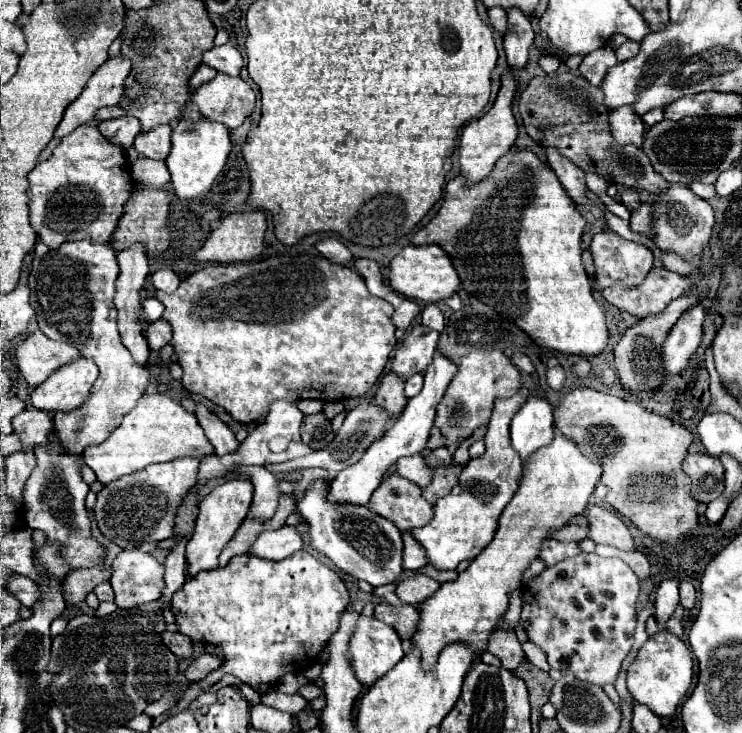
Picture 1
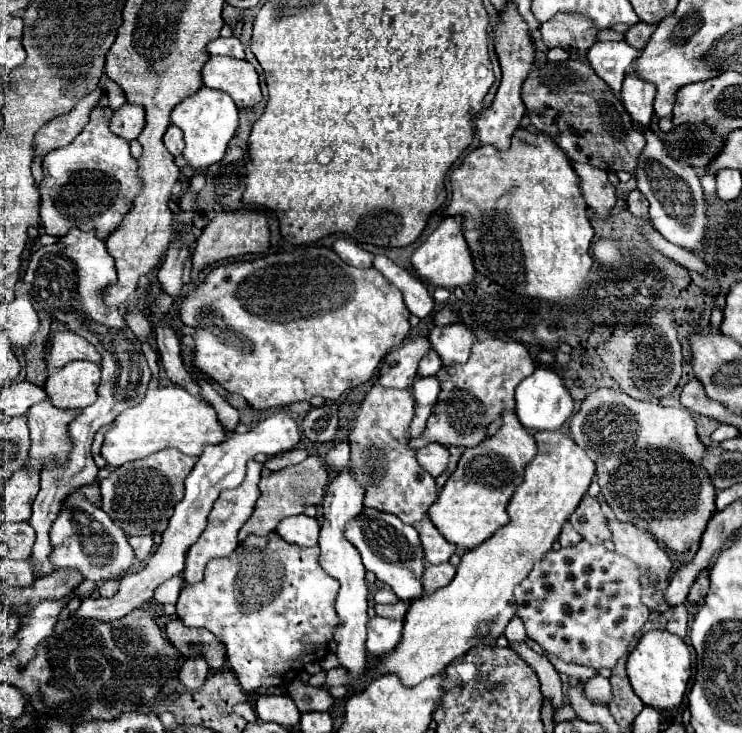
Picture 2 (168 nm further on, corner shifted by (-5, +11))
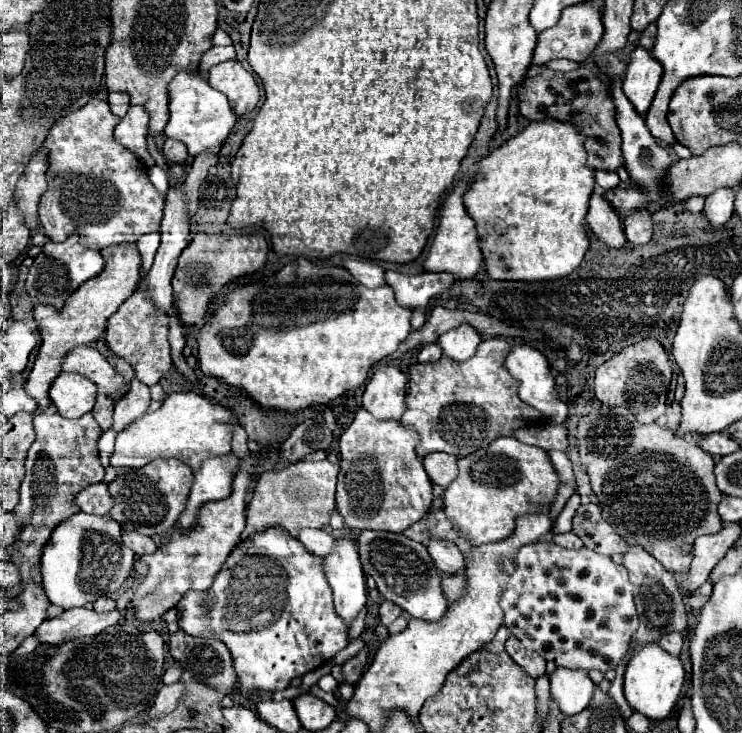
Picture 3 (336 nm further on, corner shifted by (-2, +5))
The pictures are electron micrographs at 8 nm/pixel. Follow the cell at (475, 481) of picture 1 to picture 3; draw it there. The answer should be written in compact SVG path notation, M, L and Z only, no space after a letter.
M512 436L496 438L486 454L458 458L458 476L444 490L444 514L472 546L498 542L514 532L514 518L530 510L540 510L556 496L558 476L542 448L528 446Z

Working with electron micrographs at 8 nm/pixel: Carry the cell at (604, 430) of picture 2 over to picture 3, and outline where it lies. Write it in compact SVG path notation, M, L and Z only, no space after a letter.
M602 406L580 418L576 444L580 460L586 466L594 494L598 496L602 518L618 530L618 534L630 544L642 544L654 558L658 558L670 572L688 572L692 562L692 546L700 534L714 534L722 528L722 520L716 512L722 492L714 480L714 460L694 442L676 436L666 426L656 422L640 424L624 406Z

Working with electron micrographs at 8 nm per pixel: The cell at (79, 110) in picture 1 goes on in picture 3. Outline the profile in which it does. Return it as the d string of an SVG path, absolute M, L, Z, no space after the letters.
M40 148L30 156L30 162L26 164L24 174L18 180L16 186L16 198L18 206L26 216L26 226L36 228L38 226L38 200L46 190L46 170L48 170L48 156L46 150Z

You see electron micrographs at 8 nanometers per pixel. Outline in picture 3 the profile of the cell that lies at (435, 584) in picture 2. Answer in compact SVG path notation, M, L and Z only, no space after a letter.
M462 574L442 576L442 592L444 592L448 602L454 602L454 600L462 598L464 590L466 590L466 578Z

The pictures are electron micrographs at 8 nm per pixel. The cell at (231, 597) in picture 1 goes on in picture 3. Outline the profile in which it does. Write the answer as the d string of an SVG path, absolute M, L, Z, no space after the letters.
M278 528L240 542L214 576L214 584L204 592L186 592L176 610L178 624L186 634L218 638L228 646L238 674L240 696L284 690L294 678L302 678L306 672L322 666L348 644L348 626L334 614L330 584L322 574L322 558L310 554L296 538Z

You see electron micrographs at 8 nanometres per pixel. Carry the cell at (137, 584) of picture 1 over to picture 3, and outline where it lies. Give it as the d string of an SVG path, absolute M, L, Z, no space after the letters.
M122 534L122 542L134 550L136 556L142 556L142 554L150 554L154 552L158 546L154 544L152 538L146 538L142 534Z

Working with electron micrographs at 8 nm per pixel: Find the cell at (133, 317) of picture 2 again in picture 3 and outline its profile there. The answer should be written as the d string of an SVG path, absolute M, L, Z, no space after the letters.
M140 280L138 290L108 320L108 326L106 326L108 348L112 348L114 354L126 358L134 366L136 378L140 382L152 386L172 368L170 346L168 346L166 336L168 336L166 334L166 316L162 314L162 318L154 318L154 308L150 306L150 298L146 298L146 294L142 294L142 280Z

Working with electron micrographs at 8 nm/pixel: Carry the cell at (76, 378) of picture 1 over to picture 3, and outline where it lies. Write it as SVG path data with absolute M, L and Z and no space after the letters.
M60 372L50 386L50 400L64 418L84 416L94 408L96 384L82 374Z

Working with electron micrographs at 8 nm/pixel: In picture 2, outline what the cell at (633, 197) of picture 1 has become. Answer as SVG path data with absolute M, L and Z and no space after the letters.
M633 190L629 196L627 196L627 208L633 216L637 218L647 218L647 212L649 212L649 202L645 200L645 196L641 196L639 190Z

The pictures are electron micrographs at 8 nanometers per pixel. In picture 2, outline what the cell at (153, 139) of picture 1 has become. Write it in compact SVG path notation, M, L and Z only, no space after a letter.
M171 124L163 136L163 142L167 146L167 150L173 154L173 156L179 156L183 152L183 134L179 132L179 128L175 124Z

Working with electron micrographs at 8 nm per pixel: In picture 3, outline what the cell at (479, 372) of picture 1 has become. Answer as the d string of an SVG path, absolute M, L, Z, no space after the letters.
M492 338L480 342L476 354L464 362L454 362L446 356L442 356L434 364L414 364L410 366L410 386L406 396L406 412L402 416L402 424L410 424L418 436L420 442L416 446L416 454L422 458L430 452L448 452L454 456L468 456L476 452L478 448L486 448L490 442L494 442L500 436L500 428L504 436L512 436L512 430L528 426L528 422L534 422L538 414L524 412L524 402L518 398L518 380L506 370L504 360L508 352L512 350L510 342L504 338Z

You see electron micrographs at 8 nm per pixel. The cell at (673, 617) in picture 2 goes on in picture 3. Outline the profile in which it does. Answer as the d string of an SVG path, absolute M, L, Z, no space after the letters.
M668 632L668 634L664 634L662 640L660 640L660 646L662 646L664 650L668 650L670 654L674 654L674 656L680 654L682 644L684 644L684 640L682 640L682 634L680 634L680 632Z

